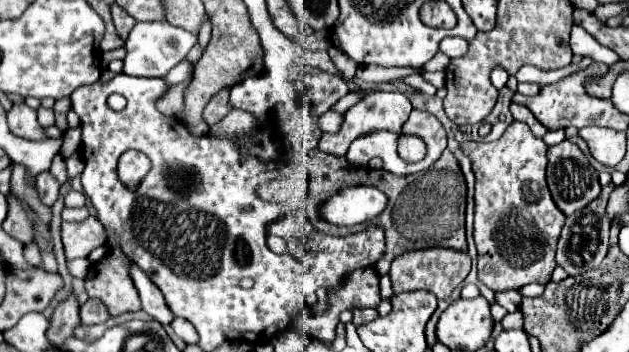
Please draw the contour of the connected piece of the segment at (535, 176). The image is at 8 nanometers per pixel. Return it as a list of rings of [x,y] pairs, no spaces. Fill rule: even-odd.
[[[513,121],[501,139],[497,141],[491,141],[491,143],[485,143],[485,141],[465,141],[461,143],[461,151],[471,159],[471,167],[473,167],[473,173],[475,173],[475,245],[477,245],[477,269],[479,269],[479,281],[485,283],[491,291],[507,291],[507,289],[519,289],[527,283],[549,283],[551,281],[551,273],[553,269],[557,267],[555,263],[555,247],[557,247],[557,239],[559,239],[559,233],[565,225],[565,215],[555,207],[553,199],[551,199],[551,193],[547,189],[547,181],[545,181],[545,167],[547,167],[547,145],[543,139],[537,139],[531,129],[527,127],[527,123],[521,123],[521,121]]]

